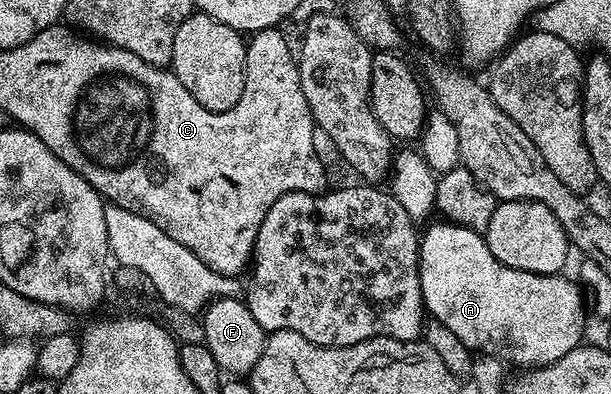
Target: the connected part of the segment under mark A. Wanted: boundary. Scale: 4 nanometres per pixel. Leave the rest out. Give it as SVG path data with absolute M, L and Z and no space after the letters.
M452 221L438 222L420 234L417 259L421 269L421 298L430 318L443 323L474 354L496 357L502 363L510 361L513 365L522 365L520 368L525 371L555 363L563 359L567 351L582 344L587 305L581 302L583 289L576 280L568 281L565 275L528 273L507 267L491 255L482 234Z

